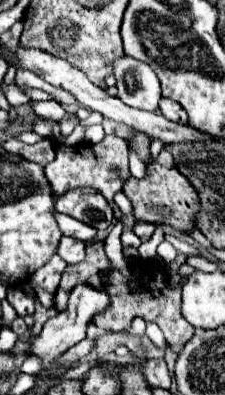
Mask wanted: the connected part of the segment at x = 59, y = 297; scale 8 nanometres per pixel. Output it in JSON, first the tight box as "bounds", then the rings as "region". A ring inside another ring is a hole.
{"bounds":[55,241,195,353],"region":[[[91,241],[87,245],[87,257],[77,263],[77,265],[67,265],[63,279],[59,283],[59,289],[55,293],[55,309],[57,311],[65,311],[69,293],[75,285],[93,285],[93,289],[103,289],[105,293],[109,293],[109,309],[105,309],[105,313],[99,313],[97,317],[93,317],[93,323],[105,331],[123,331],[129,327],[129,323],[133,321],[133,317],[141,317],[145,321],[153,321],[161,327],[167,345],[173,349],[173,353],[181,353],[181,349],[185,347],[185,343],[193,337],[195,327],[189,325],[183,315],[181,315],[181,287],[185,283],[185,277],[181,279],[179,285],[171,287],[169,285],[169,277],[165,273],[165,269],[157,263],[157,261],[131,261],[129,263],[131,275],[125,277],[119,269],[115,269],[109,261],[109,257],[105,255],[103,249],[103,241]]]}

